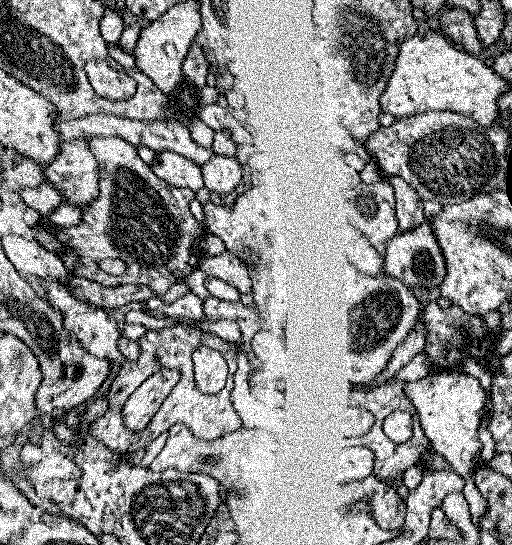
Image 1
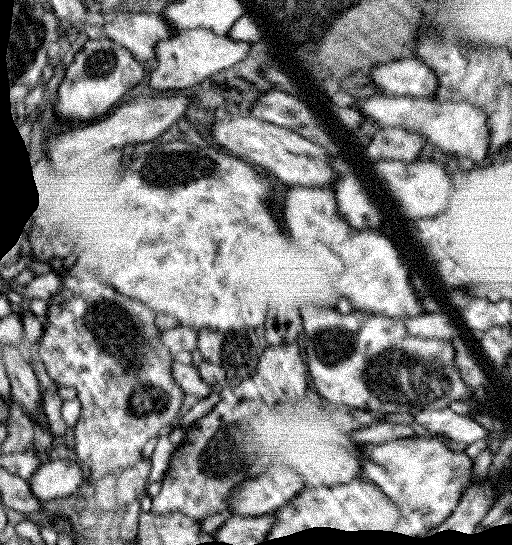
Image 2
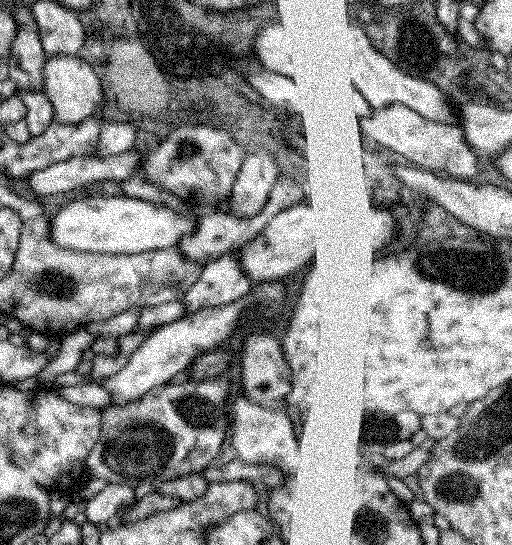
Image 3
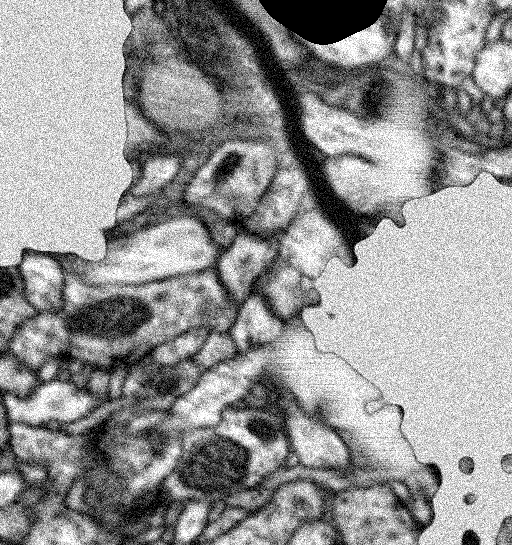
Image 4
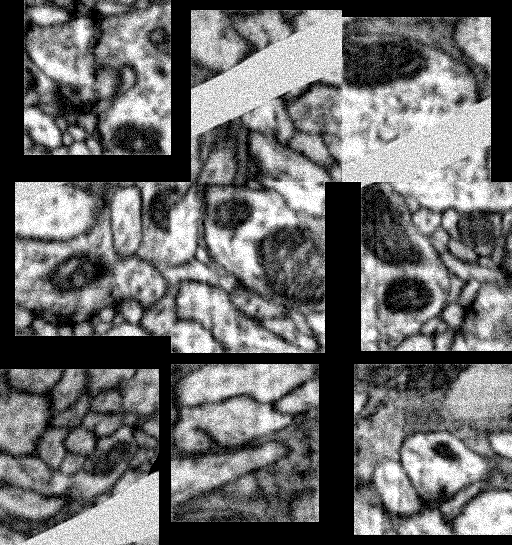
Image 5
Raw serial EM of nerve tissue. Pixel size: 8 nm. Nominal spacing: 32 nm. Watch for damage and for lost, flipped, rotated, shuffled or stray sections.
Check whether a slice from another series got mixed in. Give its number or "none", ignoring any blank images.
1

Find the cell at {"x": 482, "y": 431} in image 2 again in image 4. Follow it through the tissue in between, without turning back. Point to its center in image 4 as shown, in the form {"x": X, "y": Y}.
{"x": 190, "y": 526}

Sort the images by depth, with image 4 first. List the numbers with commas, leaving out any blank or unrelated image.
4, 5, 3, 2

